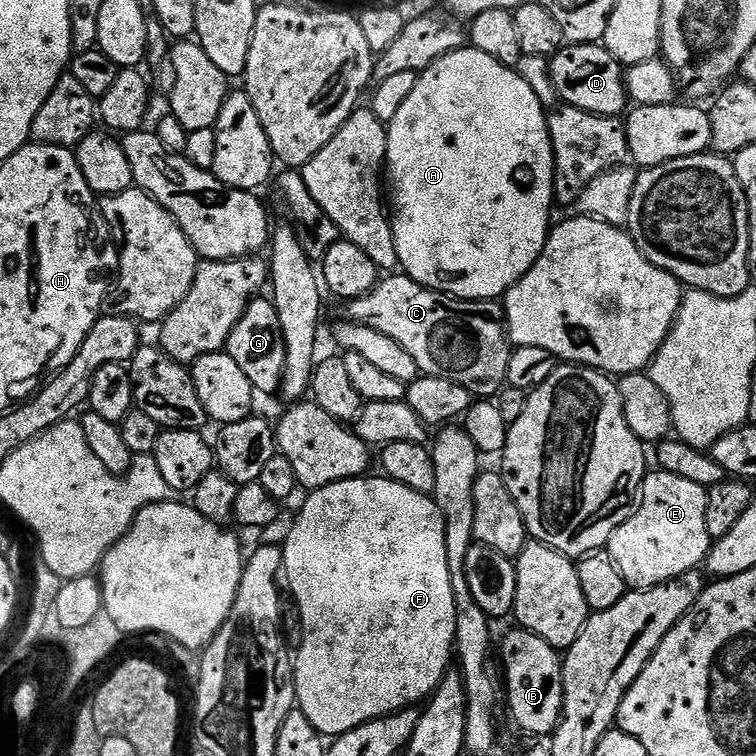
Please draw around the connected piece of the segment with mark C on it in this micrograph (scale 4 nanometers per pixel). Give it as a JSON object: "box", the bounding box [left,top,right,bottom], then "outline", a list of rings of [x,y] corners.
{"box":[347,274,513,398],"outline":[[[388,274],[366,295],[347,301],[347,319],[394,338],[425,376],[450,378],[466,386],[476,398],[492,398],[507,385],[513,349],[504,318],[504,305],[496,300],[460,300],[433,288],[423,288],[407,274]]]}

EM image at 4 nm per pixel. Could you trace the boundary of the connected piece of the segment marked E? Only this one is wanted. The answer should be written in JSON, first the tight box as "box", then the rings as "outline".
{"box":[607,471,713,590],"outline":[[[649,471],[644,478],[644,487],[640,490],[638,503],[628,521],[614,534],[608,543],[607,552],[612,555],[618,570],[622,570],[622,578],[629,589],[643,590],[665,584],[667,580],[678,578],[682,574],[699,569],[707,561],[708,551],[713,546],[712,535],[706,530],[706,498],[708,489],[698,486],[698,482],[689,482],[686,478],[678,478],[678,474]]]}

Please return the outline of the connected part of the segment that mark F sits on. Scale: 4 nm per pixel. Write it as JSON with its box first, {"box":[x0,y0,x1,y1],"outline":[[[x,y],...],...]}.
{"box":[282,474,456,738],"outline":[[[383,474],[372,475],[355,476],[353,480],[334,482],[309,491],[308,501],[301,506],[288,537],[282,540],[282,572],[285,577],[288,575],[288,584],[292,587],[292,596],[296,599],[297,606],[300,607],[300,620],[304,623],[304,641],[300,644],[300,653],[295,653],[294,656],[298,708],[328,738],[354,730],[368,720],[377,720],[389,716],[391,712],[427,701],[438,682],[442,682],[444,675],[450,671],[451,664],[448,663],[453,663],[454,660],[456,607],[450,582],[450,566],[446,562],[446,522],[442,510],[432,496],[418,494],[418,490],[410,490],[410,486],[402,486]]]}

